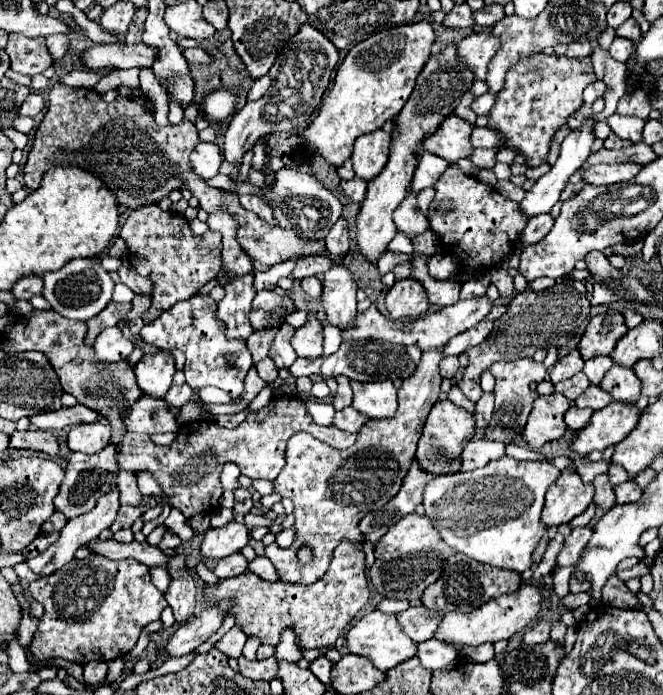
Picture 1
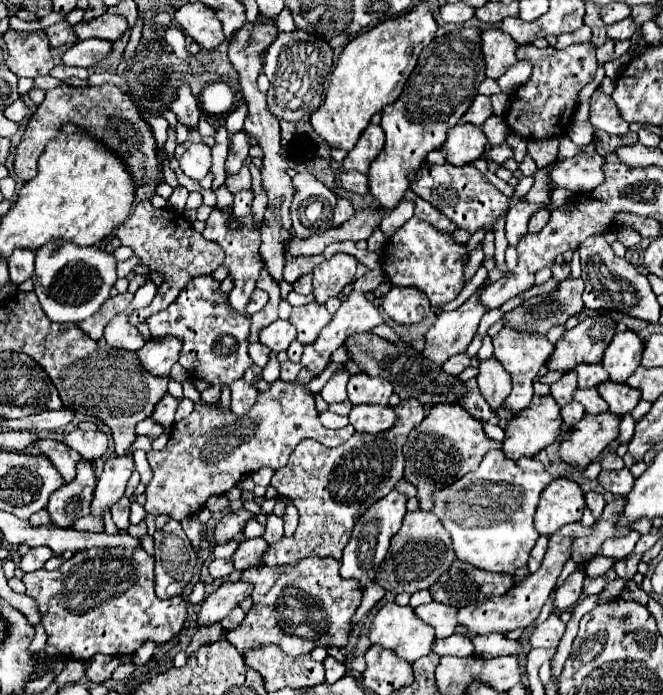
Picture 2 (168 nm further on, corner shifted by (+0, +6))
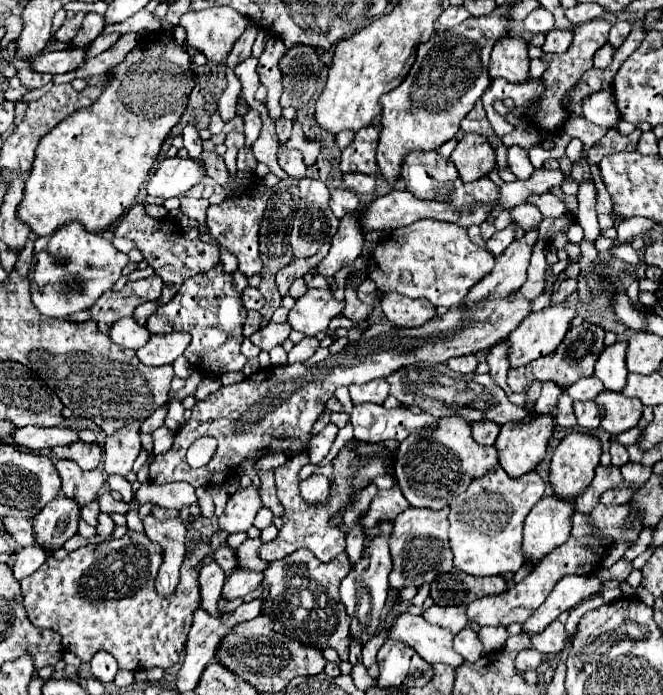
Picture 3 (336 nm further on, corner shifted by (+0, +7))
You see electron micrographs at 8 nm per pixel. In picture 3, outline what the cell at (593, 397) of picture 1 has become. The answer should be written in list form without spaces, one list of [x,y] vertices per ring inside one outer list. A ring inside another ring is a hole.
[[[576,401],[574,415],[578,419],[578,425],[584,429],[598,429],[600,427],[600,413],[598,413],[594,401],[586,401],[586,403]]]

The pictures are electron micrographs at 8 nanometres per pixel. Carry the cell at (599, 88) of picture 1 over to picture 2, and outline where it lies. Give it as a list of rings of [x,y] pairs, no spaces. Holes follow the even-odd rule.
[[[596,90],[590,98],[590,122],[598,130],[604,130],[608,134],[620,136],[620,134],[626,134],[630,130],[630,124],[622,118],[614,100],[600,90]]]

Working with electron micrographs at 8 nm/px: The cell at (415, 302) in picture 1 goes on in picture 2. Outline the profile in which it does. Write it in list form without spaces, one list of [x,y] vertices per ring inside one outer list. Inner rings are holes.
[[[392,286],[384,296],[382,308],[392,320],[400,324],[414,324],[430,312],[430,302],[422,290],[412,286]]]

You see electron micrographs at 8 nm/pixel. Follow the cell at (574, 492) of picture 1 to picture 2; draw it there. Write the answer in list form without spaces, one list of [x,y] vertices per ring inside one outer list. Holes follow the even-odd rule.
[[[556,478],[542,490],[534,526],[540,534],[552,536],[564,524],[576,522],[582,516],[584,506],[586,500],[582,488],[568,478]]]

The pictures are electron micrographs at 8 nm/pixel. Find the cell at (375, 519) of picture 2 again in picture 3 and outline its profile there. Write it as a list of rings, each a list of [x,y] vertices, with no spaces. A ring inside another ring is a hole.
[[[382,521],[378,525],[380,525],[380,535],[372,539],[372,545],[362,553],[358,565],[346,575],[346,579],[340,585],[340,597],[344,599],[346,611],[352,619],[350,637],[356,639],[360,645],[366,645],[378,631],[382,607],[386,603],[386,593],[388,593],[388,575],[392,571],[392,559],[388,551],[388,537],[392,533],[392,523]]]

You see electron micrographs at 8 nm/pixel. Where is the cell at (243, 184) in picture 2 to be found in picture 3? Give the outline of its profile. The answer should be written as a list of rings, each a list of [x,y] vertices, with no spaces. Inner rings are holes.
[[[204,151],[204,153],[202,153],[202,159],[204,159],[204,165],[206,165],[208,177],[212,177],[212,179],[214,179],[216,183],[220,183],[220,185],[232,187],[232,183],[228,185],[228,171],[226,171],[224,159],[222,159],[220,155],[216,155],[214,151]]]

